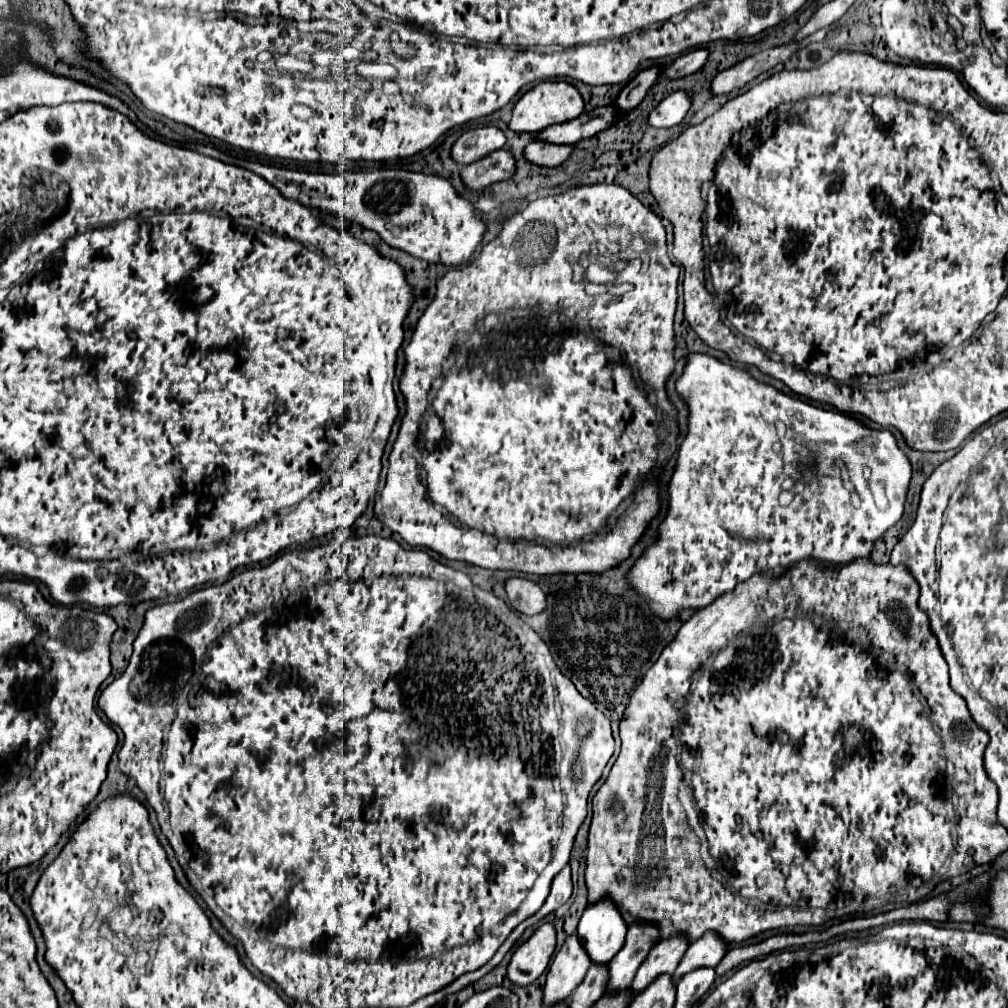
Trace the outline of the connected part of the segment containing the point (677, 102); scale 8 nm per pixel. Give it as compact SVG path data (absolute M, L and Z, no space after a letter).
M677 91L671 93L669 97L665 97L647 117L647 125L651 127L673 127L679 125L681 119L685 117L685 113L691 107L691 99L685 91Z

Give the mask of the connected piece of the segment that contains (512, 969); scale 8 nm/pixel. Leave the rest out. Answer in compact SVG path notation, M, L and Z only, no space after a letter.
M551 923L541 925L511 957L507 965L507 979L517 987L535 983L547 969L555 951L555 927Z

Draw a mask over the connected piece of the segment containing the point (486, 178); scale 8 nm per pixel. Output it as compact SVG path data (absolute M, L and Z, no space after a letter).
M503 149L467 165L465 169L461 169L459 175L467 189L479 191L497 181L511 179L513 173L515 173L515 159L507 149Z

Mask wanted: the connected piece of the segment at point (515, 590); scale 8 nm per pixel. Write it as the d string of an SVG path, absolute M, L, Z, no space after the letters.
M513 577L505 585L509 603L515 611L523 615L539 615L539 611L545 611L545 593L529 579Z

